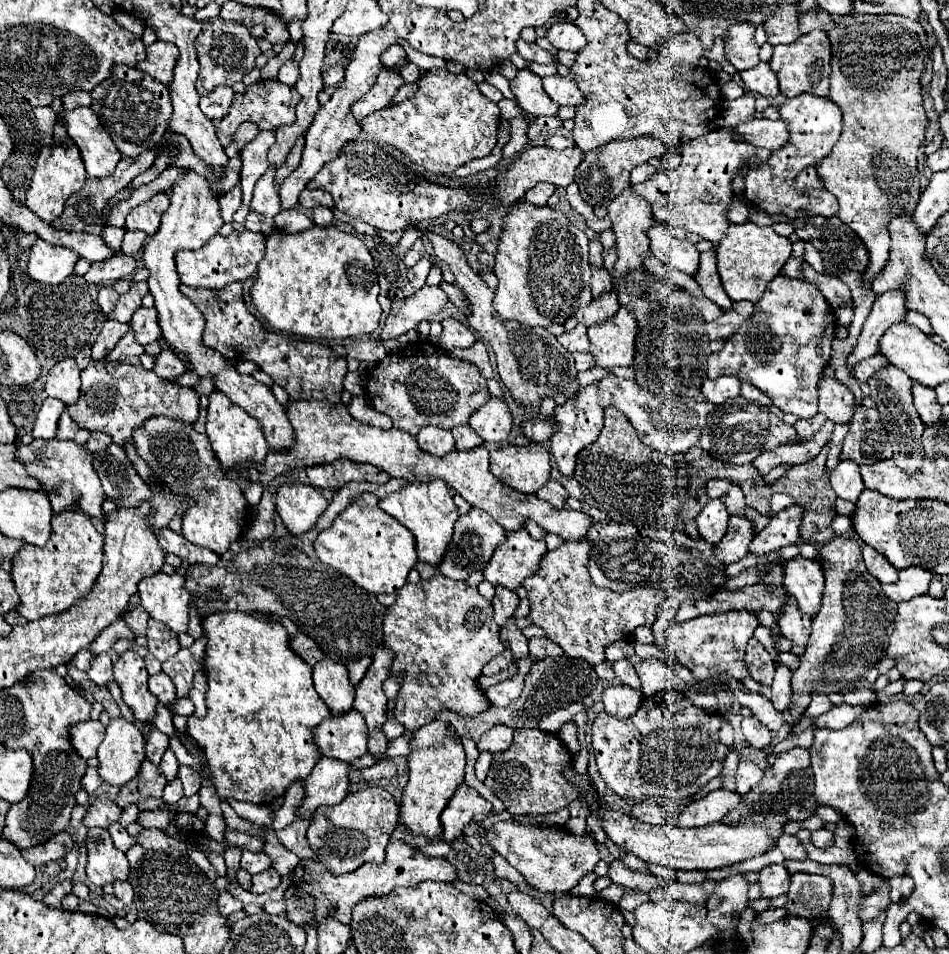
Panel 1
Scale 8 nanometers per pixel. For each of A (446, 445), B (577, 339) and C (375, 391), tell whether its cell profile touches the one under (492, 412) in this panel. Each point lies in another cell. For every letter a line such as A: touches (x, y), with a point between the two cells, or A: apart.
A: apart
B: apart
C: touches (478, 409)

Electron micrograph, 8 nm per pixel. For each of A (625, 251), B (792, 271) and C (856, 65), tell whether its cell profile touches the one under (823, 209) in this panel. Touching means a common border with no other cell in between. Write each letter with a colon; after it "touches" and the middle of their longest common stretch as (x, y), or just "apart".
A: apart
B: apart
C: touches (841, 117)

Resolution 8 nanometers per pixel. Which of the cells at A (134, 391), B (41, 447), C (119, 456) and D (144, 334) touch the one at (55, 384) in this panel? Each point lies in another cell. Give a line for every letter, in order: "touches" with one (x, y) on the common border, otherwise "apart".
A: touches (79, 390)
B: apart
C: apart
D: apart

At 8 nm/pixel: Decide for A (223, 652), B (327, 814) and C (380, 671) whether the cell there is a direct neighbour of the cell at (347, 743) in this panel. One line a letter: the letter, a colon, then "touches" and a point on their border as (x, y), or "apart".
A: touches (313, 735)
B: apart
C: touches (366, 727)

